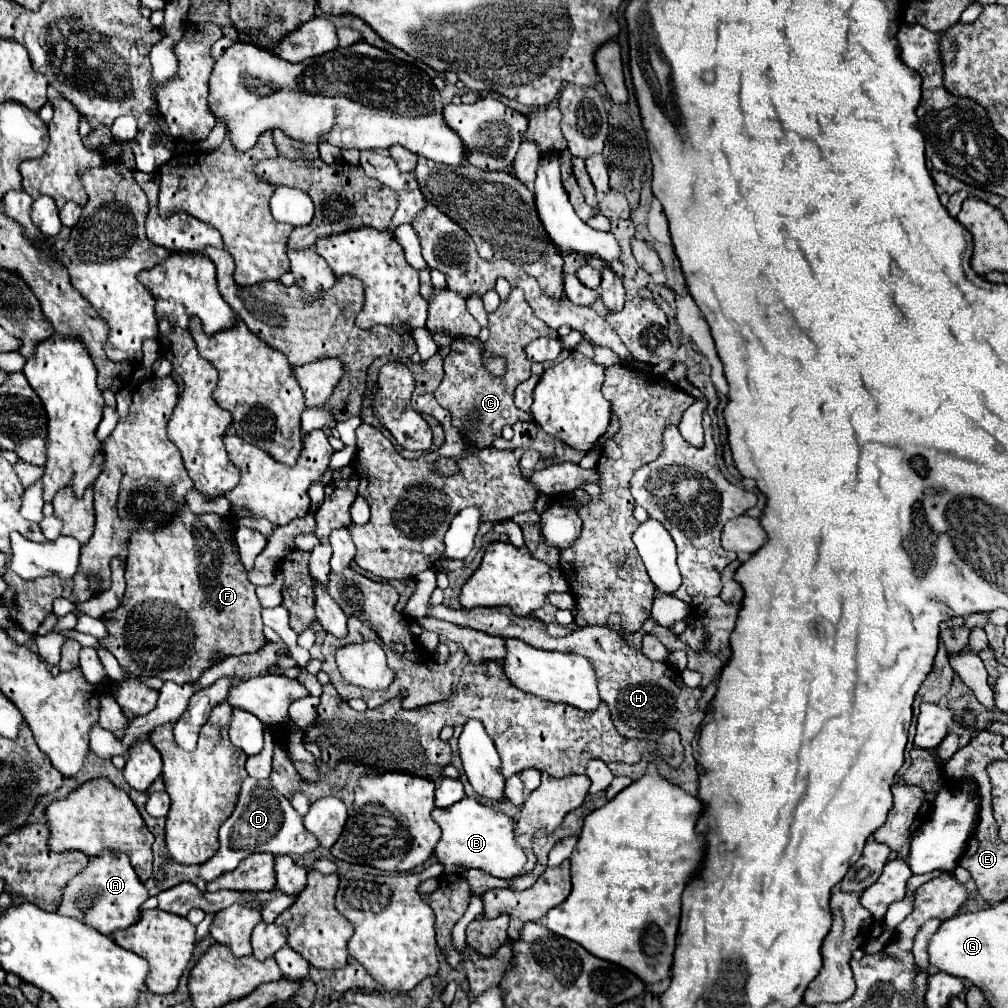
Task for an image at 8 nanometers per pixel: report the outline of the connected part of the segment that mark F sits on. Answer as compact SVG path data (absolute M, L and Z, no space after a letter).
M182 508L166 528L160 528L158 532L134 532L130 538L126 592L122 604L102 616L108 638L100 640L100 646L110 652L114 650L116 660L128 674L158 676L164 682L172 680L176 684L186 684L210 668L216 656L226 658L258 652L262 644L266 644L260 612L262 606L256 598L256 586L248 580L240 556L226 536L226 528L220 524L220 516L198 516L188 508Z

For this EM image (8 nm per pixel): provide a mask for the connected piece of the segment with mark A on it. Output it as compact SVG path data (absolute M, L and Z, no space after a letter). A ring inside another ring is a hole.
M102 852L102 856L90 858L84 872L68 882L64 900L58 906L58 914L82 920L98 932L110 936L114 930L132 926L140 916L140 904L146 900L148 892L130 866L130 860L126 860L126 856L118 852Z

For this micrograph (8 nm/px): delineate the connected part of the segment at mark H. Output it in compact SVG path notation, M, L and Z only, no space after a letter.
M428 604L426 616L454 622L458 626L476 628L476 630L488 632L492 636L518 638L518 640L524 640L526 644L542 648L542 650L574 652L574 654L588 658L598 672L600 696L610 708L616 730L622 736L632 736L632 738L660 738L666 730L676 730L682 736L684 764L680 768L672 768L668 764L662 764L660 772L666 772L666 778L670 778L678 786L698 780L696 758L692 756L692 740L694 740L696 730L700 728L700 724L706 716L706 712L698 708L698 700L704 694L702 688L684 686L680 672L676 672L676 668L672 668L668 662L650 660L648 656L642 654L642 650L630 648L620 632L606 628L606 626L588 626L588 628L580 628L578 632L572 632L564 638L550 638L546 634L544 622L540 622L534 616L516 616L510 608L472 608L472 610L460 608L460 610L452 610L444 604L440 604L440 606Z

